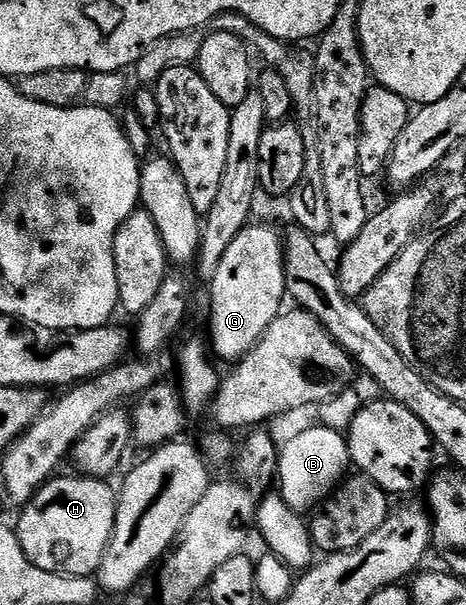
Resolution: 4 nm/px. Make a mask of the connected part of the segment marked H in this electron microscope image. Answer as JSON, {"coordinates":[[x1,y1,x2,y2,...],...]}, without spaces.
{"coordinates":[[73,475,66,476,63,480,51,479,24,505,21,509,22,517,19,518,18,524,16,523,18,541,24,554,28,554,28,562,40,566,40,570,65,576,94,576,104,558,114,529,118,501,115,489,110,489,105,479]]}

